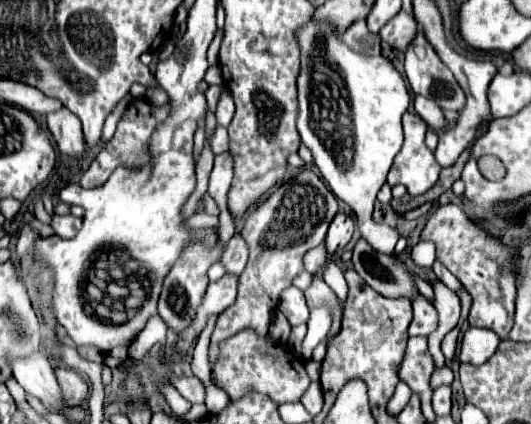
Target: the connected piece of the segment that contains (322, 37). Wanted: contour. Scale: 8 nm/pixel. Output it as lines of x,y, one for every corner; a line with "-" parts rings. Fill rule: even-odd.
309,19
297,29
295,37
301,49
301,71
297,77
297,89
299,89
297,129
301,135
301,141
313,153
313,161
321,171
323,181
333,191
333,195
345,201
355,211
359,221
357,225
363,239
381,253
393,253
399,233
385,223
373,223
371,213
373,213
375,197
383,187
387,173
393,165
393,159
403,145
401,117
411,105
411,93
407,89
407,83
387,57
383,55
369,57
347,47
341,35
337,33
337,27
331,21

